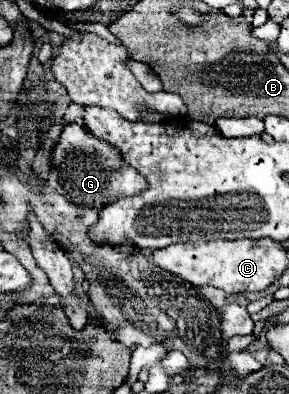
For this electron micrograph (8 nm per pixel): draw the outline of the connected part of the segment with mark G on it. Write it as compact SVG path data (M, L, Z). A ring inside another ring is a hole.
M67 123L63 127L59 141L51 151L49 167L57 171L59 185L65 189L65 197L69 197L69 201L95 209L101 209L121 197L133 197L149 187L145 177L125 163L115 147L111 147L107 141L101 141L99 137L93 137L85 125L77 123Z

